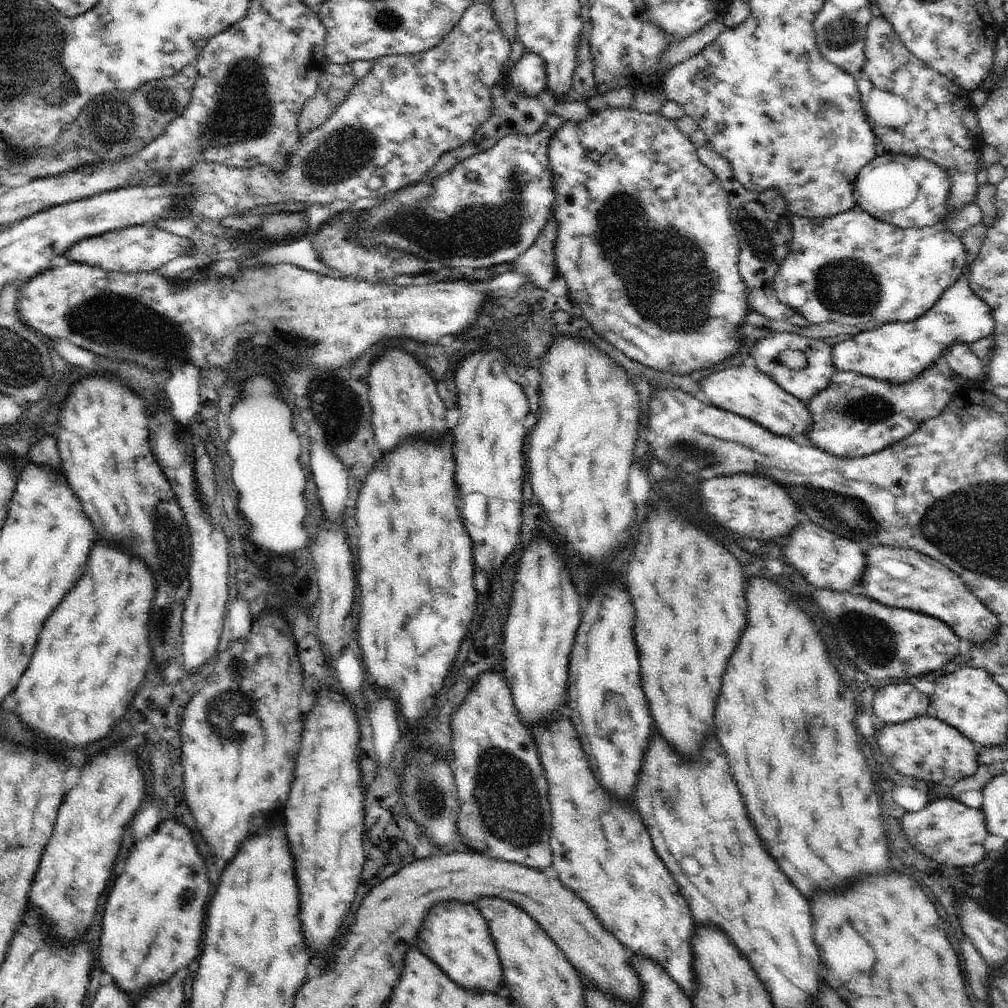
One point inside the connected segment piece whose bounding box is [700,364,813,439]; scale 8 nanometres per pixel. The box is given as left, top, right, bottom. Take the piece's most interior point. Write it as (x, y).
(746, 391)

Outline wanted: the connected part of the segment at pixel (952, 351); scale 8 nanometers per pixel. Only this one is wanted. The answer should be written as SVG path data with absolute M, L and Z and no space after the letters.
M966 343L948 345L941 354L956 375L964 376L972 382L984 380L987 372L986 364L983 364Z

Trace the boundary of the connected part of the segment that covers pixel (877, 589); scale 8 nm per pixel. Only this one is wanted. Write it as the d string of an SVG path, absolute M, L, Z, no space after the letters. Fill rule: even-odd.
M877 545L867 552L867 567L861 588L852 590L882 604L913 610L945 622L960 638L974 645L994 641L1000 635L998 615L966 586L961 576L939 560L912 549Z

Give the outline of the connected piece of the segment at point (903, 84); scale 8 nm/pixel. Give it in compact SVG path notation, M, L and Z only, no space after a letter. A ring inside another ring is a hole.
M874 17L867 26L865 40L865 63L856 76L860 93L860 104L866 113L868 124L876 138L882 142L885 150L897 155L922 157L944 169L950 177L951 187L946 199L944 220L953 212L975 203L979 184L976 174L979 172L979 160L984 145L980 130L976 106L972 103L971 92L953 83L949 78L930 68L916 58L895 33L894 27L884 17Z

